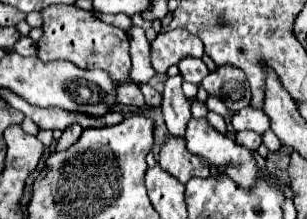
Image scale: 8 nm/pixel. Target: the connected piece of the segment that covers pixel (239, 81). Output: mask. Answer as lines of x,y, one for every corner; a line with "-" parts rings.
220,65
216,71
208,73
202,87
208,95
220,97
230,111
240,111
250,105
250,83
244,71
234,65

